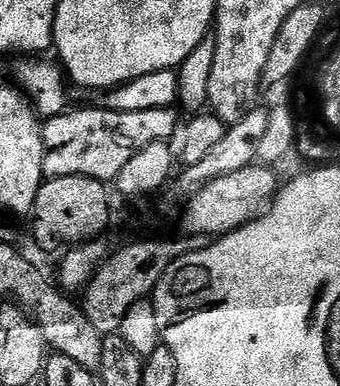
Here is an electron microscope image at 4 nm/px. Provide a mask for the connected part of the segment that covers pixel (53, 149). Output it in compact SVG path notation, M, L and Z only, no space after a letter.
M70 108L57 117L48 118L42 124L41 134L45 144L43 167L45 177L90 177L96 181L112 182L127 167L127 163L143 147L160 141L172 142L178 136L176 108L155 111L111 111Z

